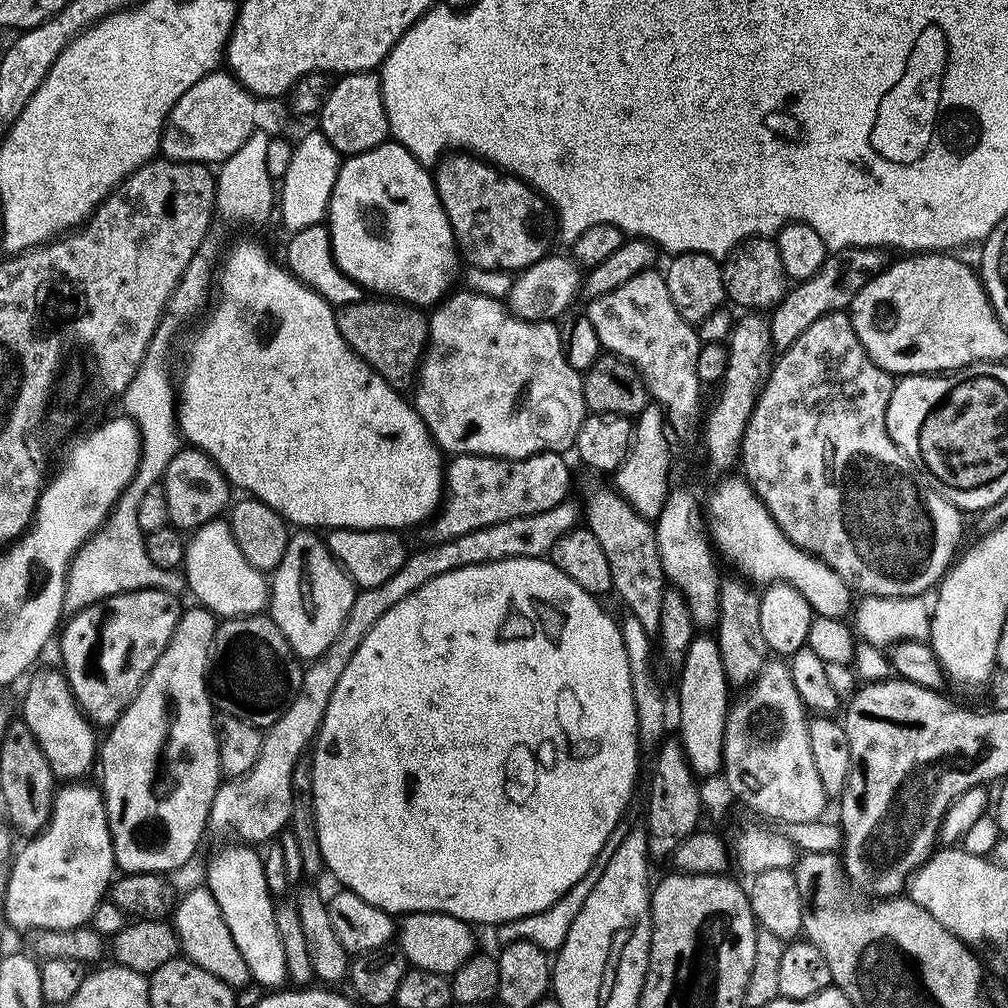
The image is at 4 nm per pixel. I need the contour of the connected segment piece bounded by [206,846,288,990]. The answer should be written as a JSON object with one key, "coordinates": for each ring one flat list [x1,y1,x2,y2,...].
{"coordinates":[[252,846,240,847,224,848,213,854,208,864,206,886,214,894,214,902,218,902,218,910,222,910,226,926,230,926,234,946,238,946,238,950,242,950,242,958,246,958,253,981,266,990,276,990,283,985,280,983,288,980,286,950,282,946,282,938,278,938,276,925,277,905,268,893,261,853,256,853,257,849]]}

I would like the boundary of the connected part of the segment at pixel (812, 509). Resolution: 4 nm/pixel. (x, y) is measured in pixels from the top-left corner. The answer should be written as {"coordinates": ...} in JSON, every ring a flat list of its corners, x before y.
{"coordinates":[[847,311,831,312,818,322,813,322,789,348,783,349,775,357,768,380,764,389,756,399,754,410,742,430,742,442,740,443,740,454,738,457,739,467,746,483,758,494,758,498,770,510,774,522,802,550,806,550,811,556,817,556,830,570,837,572,852,589,853,593,865,596,897,596,923,597,927,588,935,589,940,581,944,579,944,573,952,567,957,559,956,547,960,544,960,535,964,532,964,520,961,509,956,508,949,500,942,498,928,485,927,480,920,475,915,466,908,461,906,454,890,438,886,430,886,406,890,406,890,394,894,377,892,373,882,370,866,354,862,342,852,325,852,317]]}

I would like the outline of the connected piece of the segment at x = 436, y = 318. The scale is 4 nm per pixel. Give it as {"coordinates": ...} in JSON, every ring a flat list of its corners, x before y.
{"coordinates":[[453,291,431,309,428,316,428,342,418,369,418,379,414,384,414,407,422,422,428,427,436,447,444,454,465,456,501,456,503,460,521,460,539,452,567,453,575,445,576,435,586,415,584,407,584,381,581,373,570,366,564,357,564,347,560,341,560,330,555,323,546,320,520,320,513,316,501,301,483,296,477,292]]}

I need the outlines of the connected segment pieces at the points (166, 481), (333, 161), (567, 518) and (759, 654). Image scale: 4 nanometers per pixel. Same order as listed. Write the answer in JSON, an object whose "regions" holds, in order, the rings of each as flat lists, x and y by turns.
{"regions":[[[191,446,181,447,174,458,170,458,170,466,166,466,162,487,166,494,166,510,168,523,173,528,181,530,195,530,217,519,229,507,228,492,230,485,222,470,210,457,199,448]],[[313,130,301,138,292,149,290,170,286,170,283,180,278,184,278,216,289,228,289,233,296,233,304,227,321,223,327,217,330,194,338,178,342,163,342,154,328,141,323,132]],[[572,498,563,500,550,510,542,510,542,514,510,518,506,522,498,522,494,526,482,526,478,530,470,530,453,540,429,543,429,548,420,548,417,552,409,551,408,556,402,562,402,570,396,571,394,578,382,582,382,586,359,589,338,638,334,638,330,647,317,660,311,661,303,669,304,677,300,693,294,698,294,702,286,710,286,714,282,714,282,718,278,718,278,722,271,724,264,732,262,754,258,754,258,762,254,762,254,770,250,770,250,774,246,774,241,780,228,780,221,783,220,789,214,794,214,802,208,815,208,828,211,833,213,831,222,836,228,836,234,832,238,837,244,839,241,841,245,843,259,844,258,842,271,841,284,832,294,820,292,817,292,775,296,772,296,763,299,762,300,755,304,751,305,755,315,741,316,734,322,726,322,718,326,714,326,706,330,706,334,686,338,686,338,678,342,678,342,670,346,670,346,662,350,662,354,650,358,650,358,646,362,646,362,638,366,638,366,634,372,629,374,622,378,622,378,618,382,618,382,614,386,614,386,610,390,610,390,606,398,606,398,602,402,602,402,598,414,594,414,590,418,590,418,586,426,586,426,582,430,582,430,578,438,578,438,574,446,574,450,570,458,570,475,564,493,564,499,560,547,557,551,553,556,539,572,531,581,519,581,505,579,503,576,505,574,500]],[[743,578,735,579,721,579,720,616,714,627,714,639,722,658,722,670,726,670,729,685,733,689,744,690,764,669,764,665,770,659,770,653,766,646,766,637,762,634,762,622,758,615,760,597,757,589]]]}

